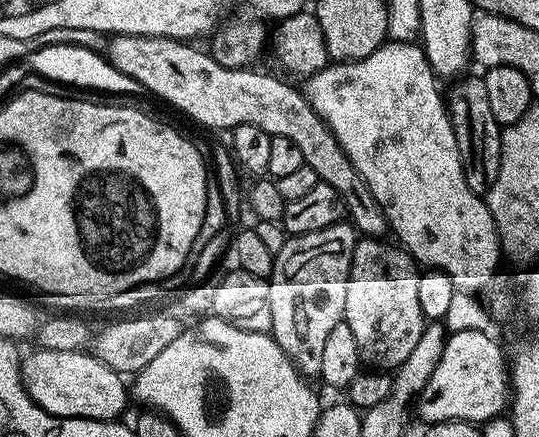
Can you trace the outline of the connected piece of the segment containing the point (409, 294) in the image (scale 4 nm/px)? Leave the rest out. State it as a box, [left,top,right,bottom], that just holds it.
[343,238,427,370]

